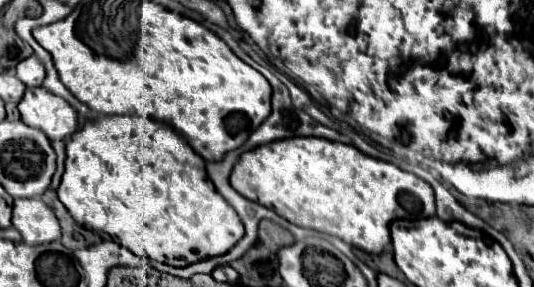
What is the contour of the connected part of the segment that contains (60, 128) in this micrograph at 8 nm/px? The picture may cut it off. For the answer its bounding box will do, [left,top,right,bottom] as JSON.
[18,87,78,141]

